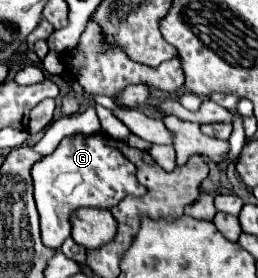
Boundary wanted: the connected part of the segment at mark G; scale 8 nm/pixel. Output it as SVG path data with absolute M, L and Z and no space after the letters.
M76 132L72 136L66 136L60 140L56 150L40 162L32 166L32 180L34 180L34 200L38 206L40 214L40 230L42 230L42 242L48 248L60 248L62 242L70 236L70 220L72 214L80 208L100 208L100 210L110 210L112 206L118 206L126 196L144 196L148 190L144 190L142 184L136 182L136 166L120 154L114 146L108 146L108 136L104 132L94 132L94 134L82 134Z

